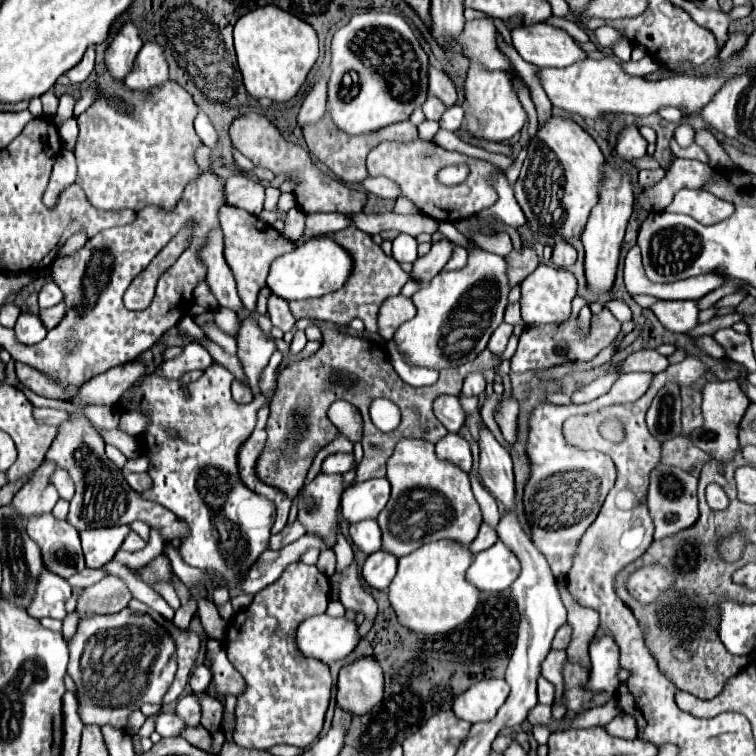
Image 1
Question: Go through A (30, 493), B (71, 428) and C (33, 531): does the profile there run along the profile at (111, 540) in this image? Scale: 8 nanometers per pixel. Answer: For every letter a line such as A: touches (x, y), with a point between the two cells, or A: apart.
A: apart
B: touches (104, 527)
C: touches (82, 549)

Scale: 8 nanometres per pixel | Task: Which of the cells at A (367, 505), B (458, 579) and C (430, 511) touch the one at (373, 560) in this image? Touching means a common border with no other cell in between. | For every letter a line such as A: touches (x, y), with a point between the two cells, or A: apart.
A: apart
B: touches (394, 575)
C: touches (390, 552)

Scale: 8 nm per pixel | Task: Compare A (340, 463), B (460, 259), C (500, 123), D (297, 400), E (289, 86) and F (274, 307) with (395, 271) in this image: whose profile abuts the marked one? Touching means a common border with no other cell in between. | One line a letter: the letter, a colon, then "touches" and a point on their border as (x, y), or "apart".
A: apart
B: apart
C: apart
D: touches (332, 322)
E: apart
F: touches (291, 312)

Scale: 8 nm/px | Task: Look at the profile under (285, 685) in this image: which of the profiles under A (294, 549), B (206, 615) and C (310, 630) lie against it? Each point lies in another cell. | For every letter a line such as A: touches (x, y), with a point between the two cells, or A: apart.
A: touches (276, 579)
B: touches (226, 632)
C: touches (296, 640)

